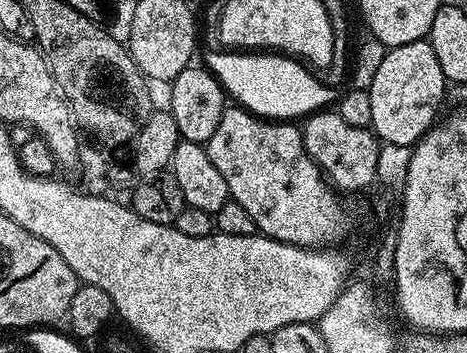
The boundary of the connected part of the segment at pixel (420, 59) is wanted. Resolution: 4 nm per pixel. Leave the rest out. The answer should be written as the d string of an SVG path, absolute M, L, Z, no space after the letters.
M424 40L389 49L383 63L379 63L379 71L375 71L375 79L371 79L368 90L374 134L386 146L412 147L438 120L441 100L445 93L447 97L447 82L439 67L439 59L435 59L435 51L431 51L428 40Z

